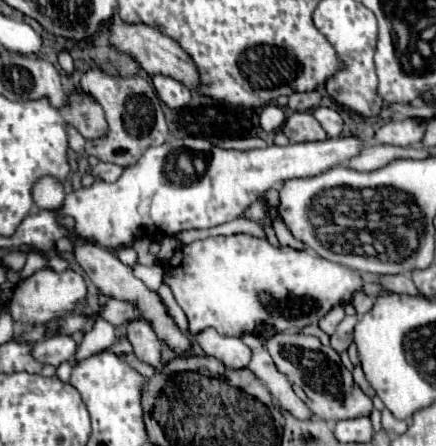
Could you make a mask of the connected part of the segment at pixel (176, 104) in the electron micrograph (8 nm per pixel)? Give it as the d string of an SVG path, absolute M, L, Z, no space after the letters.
M163 74L153 76L153 86L169 108L181 108L191 100L191 90L179 80L173 80L169 76L163 76Z

